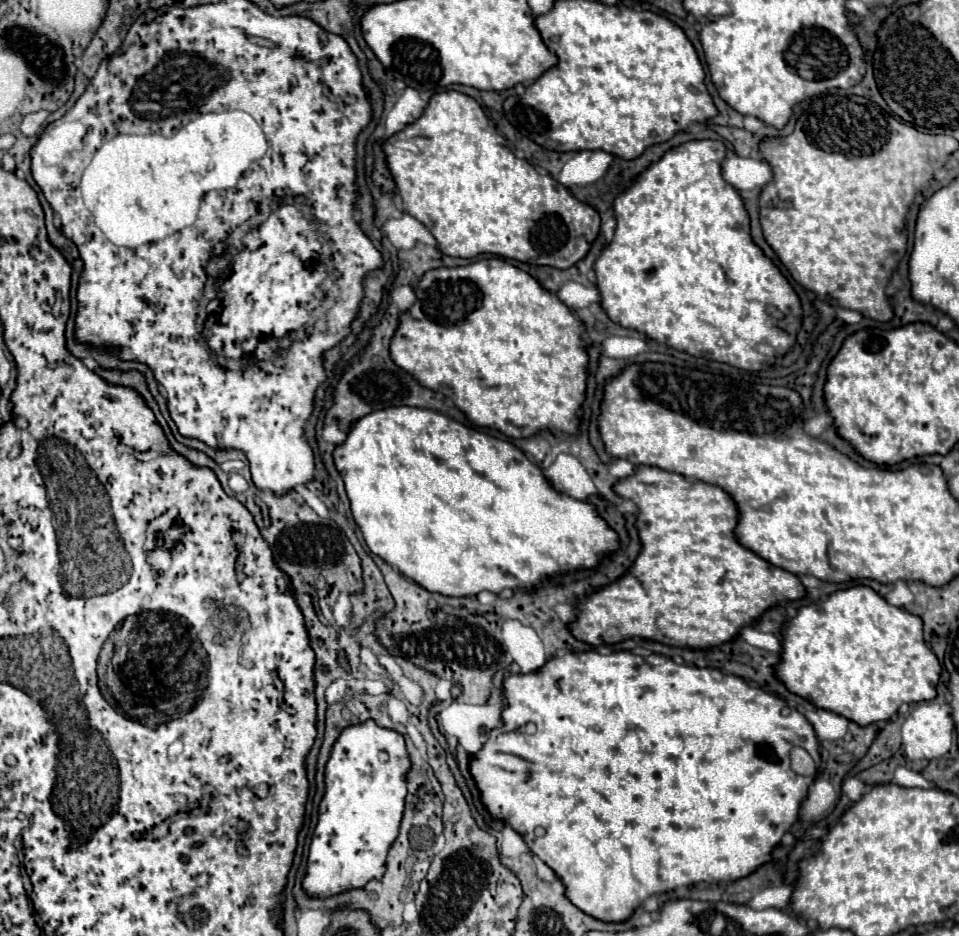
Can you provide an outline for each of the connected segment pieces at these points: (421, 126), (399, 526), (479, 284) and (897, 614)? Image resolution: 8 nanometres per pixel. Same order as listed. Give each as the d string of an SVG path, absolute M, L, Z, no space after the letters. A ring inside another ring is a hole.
M456 90L434 94L422 116L390 136L382 144L382 150L396 182L396 194L402 198L404 212L430 230L442 254L474 258L488 252L520 262L570 268L586 256L592 240L600 232L600 216L592 206L578 202L566 186L550 176L536 174L526 160L516 158L504 138L490 126L480 104Z
M400 406L400 408L384 408L370 412L368 416L362 416L356 424L352 424L346 440L334 448L332 456L336 470L344 480L352 516L360 526L370 552L380 556L384 562L392 564L394 568L398 568L402 574L406 574L410 580L414 580L428 592L440 592L446 596L476 596L482 590L490 590L494 594L500 594L504 588L532 590L532 586L536 586L546 576L556 576L560 572L568 572L576 568L594 568L602 558L602 554L614 552L618 548L616 532L608 528L608 524L596 514L596 510L588 502L558 494L542 476L542 470L534 462L530 462L526 454L518 450L514 444L478 432L474 428L468 428L434 410Z
M490 258L490 260L478 260L468 266L458 266L458 268L434 268L424 272L424 276L418 280L414 286L416 292L416 302L398 318L398 328L390 340L390 356L398 368L404 368L414 380L420 380L426 388L432 388L436 392L442 392L444 396L452 398L454 404L466 414L466 418L476 424L476 426L486 426L500 430L508 438L528 438L534 436L538 430L562 430L566 434L576 434L578 430L578 418L580 418L580 404L584 400L584 390L586 390L586 366L588 366L588 354L586 354L586 344L582 342L580 334L584 332L582 322L548 290L544 290L530 274L524 270L500 260L500 258Z
M858 584L832 592L820 602L802 606L782 632L780 662L774 676L794 694L806 698L818 708L836 712L860 726L890 720L902 704L932 700L940 678L940 664L934 652L924 644L922 620L904 608L888 604L870 586Z

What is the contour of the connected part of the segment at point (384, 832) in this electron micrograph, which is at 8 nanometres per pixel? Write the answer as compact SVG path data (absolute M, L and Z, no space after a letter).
M368 720L360 726L350 726L340 734L326 764L326 794L318 808L320 816L310 844L308 872L302 884L310 896L332 896L348 888L362 888L372 878L382 878L388 850L398 836L400 820L404 814L404 778L408 770L408 752L404 738L398 732L380 728L374 720Z

